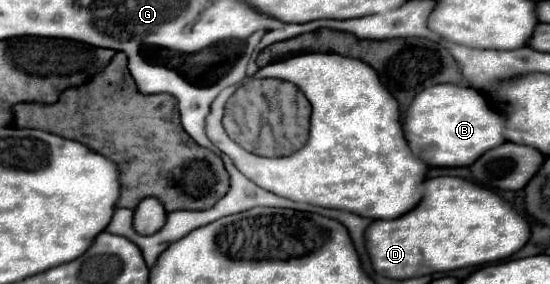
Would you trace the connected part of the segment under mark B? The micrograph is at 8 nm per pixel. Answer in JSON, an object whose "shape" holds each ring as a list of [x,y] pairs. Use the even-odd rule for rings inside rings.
{"shape":[[[433,85],[423,89],[409,105],[403,133],[411,151],[429,167],[469,167],[485,151],[505,143],[505,117],[487,107],[485,97],[473,87]]]}

